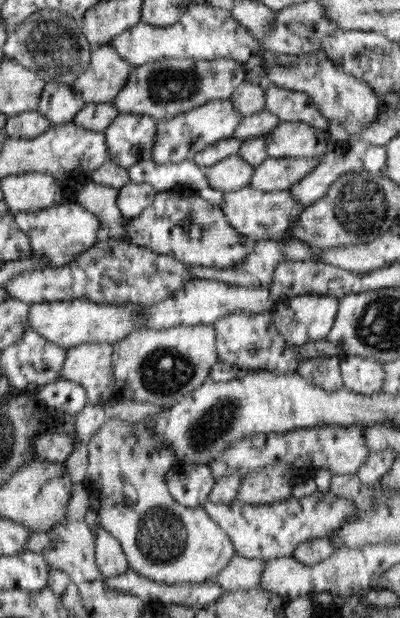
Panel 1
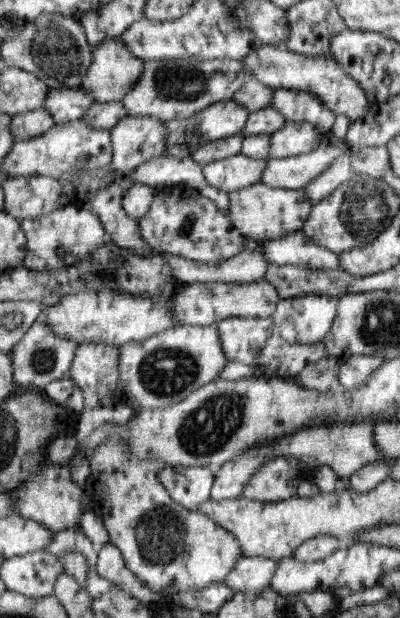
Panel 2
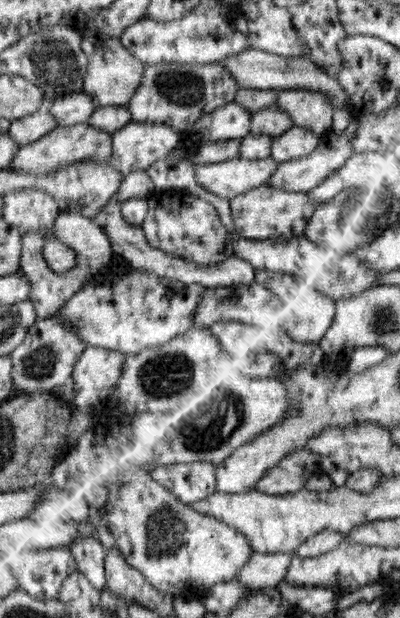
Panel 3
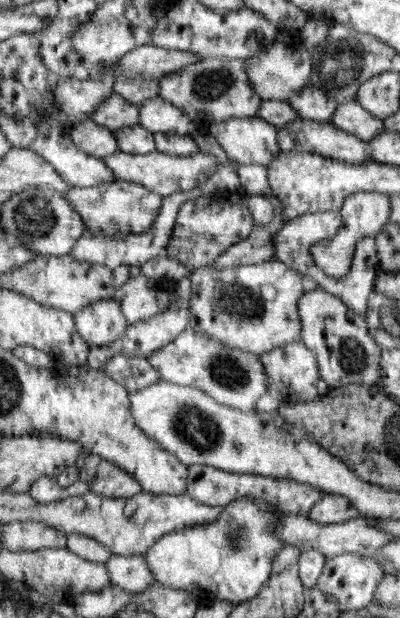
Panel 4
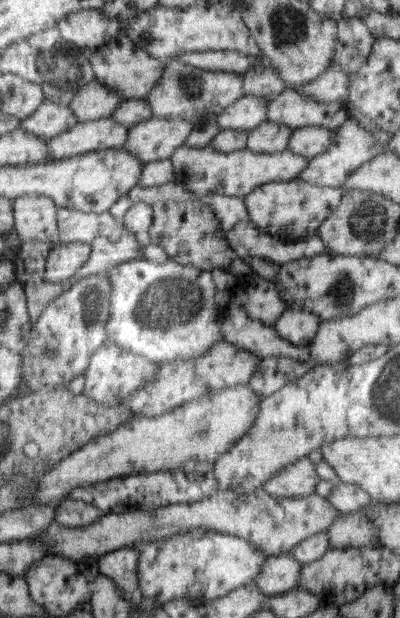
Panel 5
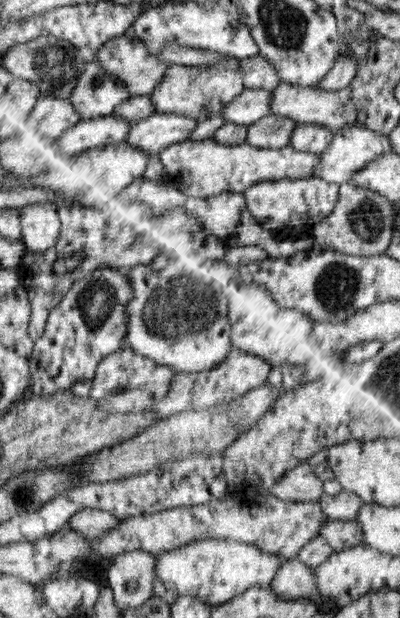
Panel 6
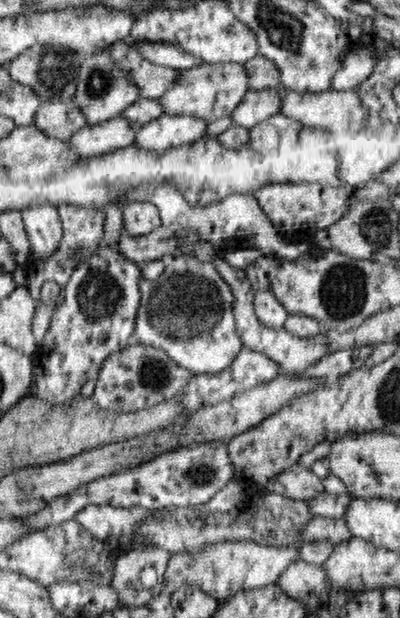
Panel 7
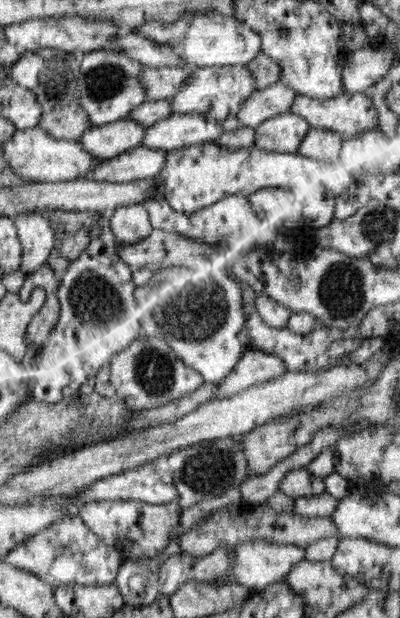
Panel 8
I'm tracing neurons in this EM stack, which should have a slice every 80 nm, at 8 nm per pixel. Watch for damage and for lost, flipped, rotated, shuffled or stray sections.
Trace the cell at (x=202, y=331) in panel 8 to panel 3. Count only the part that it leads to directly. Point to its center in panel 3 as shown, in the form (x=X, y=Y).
(x=141, y=311)

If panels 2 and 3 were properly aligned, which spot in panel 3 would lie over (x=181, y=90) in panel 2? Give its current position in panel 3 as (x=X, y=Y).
(x=177, y=94)

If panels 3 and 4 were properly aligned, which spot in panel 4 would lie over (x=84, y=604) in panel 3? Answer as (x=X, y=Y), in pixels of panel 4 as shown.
(x=319, y=608)

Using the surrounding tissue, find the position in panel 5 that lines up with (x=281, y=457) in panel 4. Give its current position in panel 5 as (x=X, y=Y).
(x=118, y=457)

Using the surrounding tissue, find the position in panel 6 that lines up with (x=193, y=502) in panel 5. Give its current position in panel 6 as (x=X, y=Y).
(x=197, y=505)

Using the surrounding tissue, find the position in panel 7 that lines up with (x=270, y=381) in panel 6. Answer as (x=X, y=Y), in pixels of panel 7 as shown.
(x=271, y=378)

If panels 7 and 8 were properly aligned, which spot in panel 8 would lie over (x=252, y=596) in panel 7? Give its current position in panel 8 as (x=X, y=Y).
(x=252, y=593)

